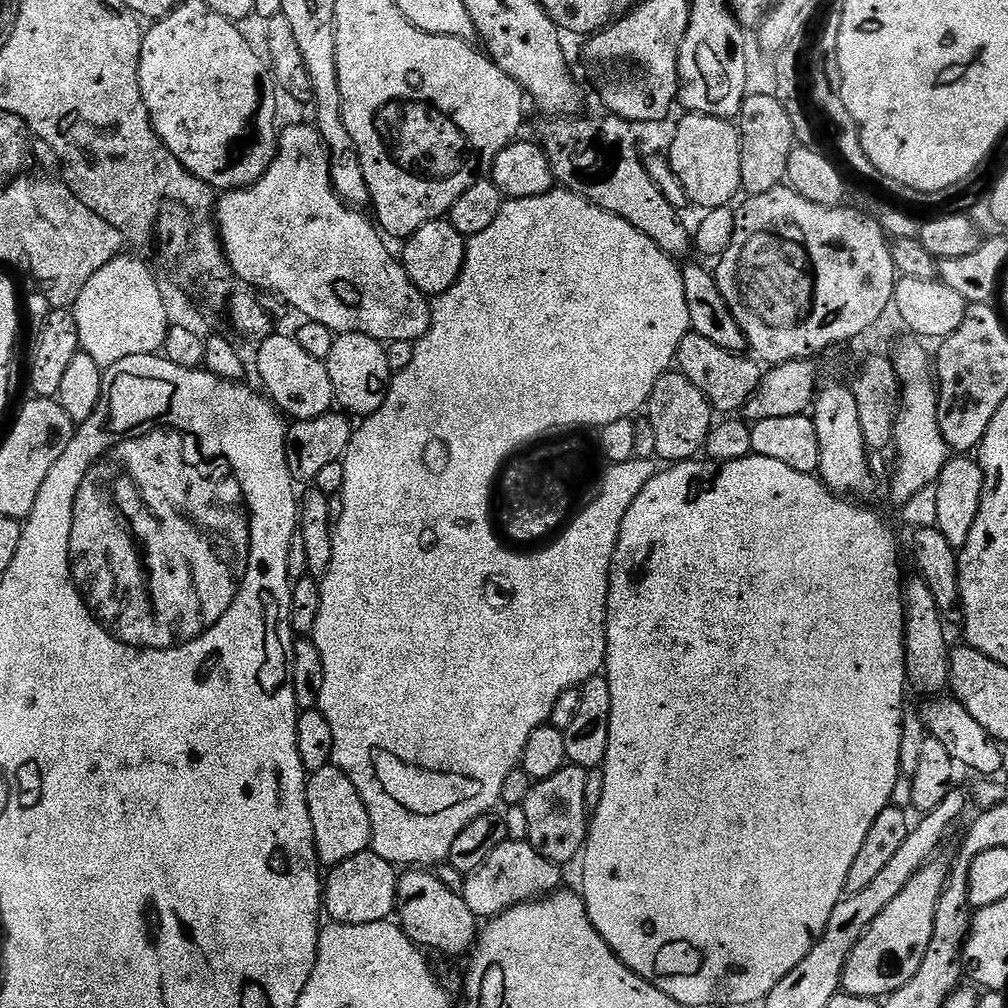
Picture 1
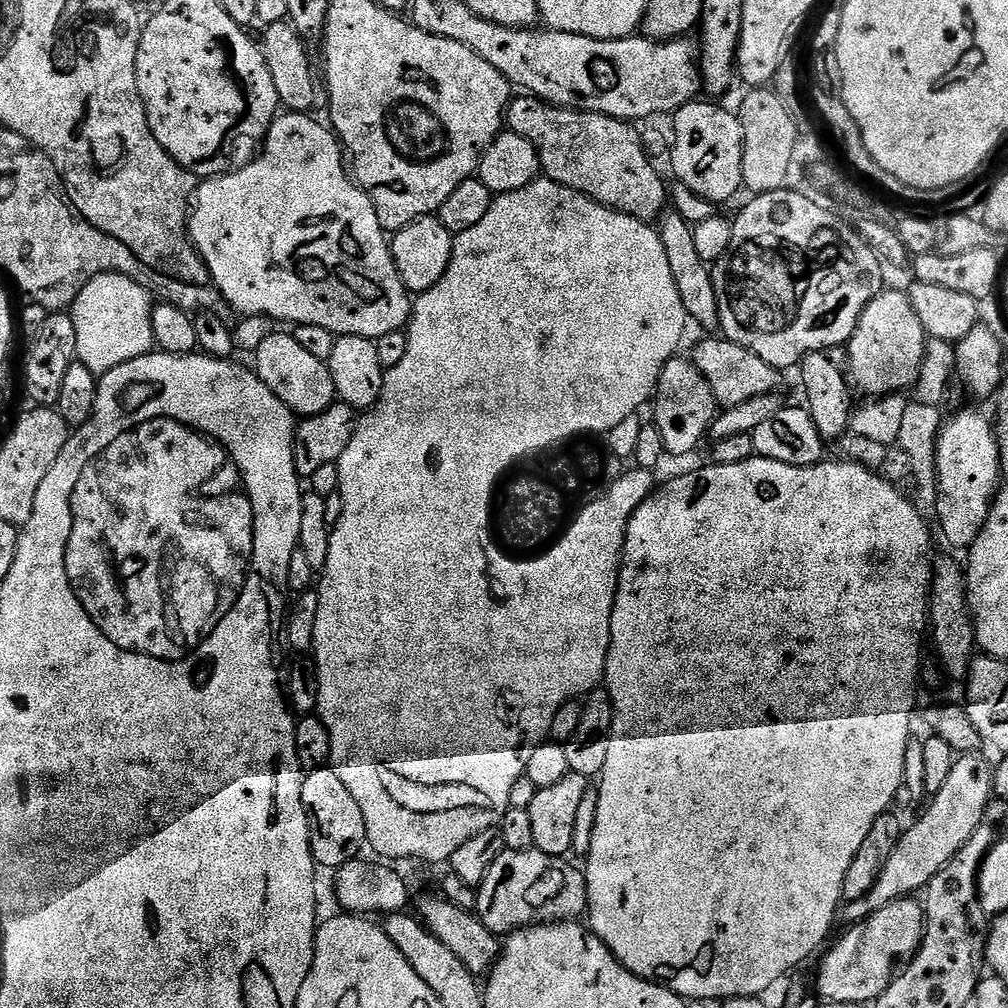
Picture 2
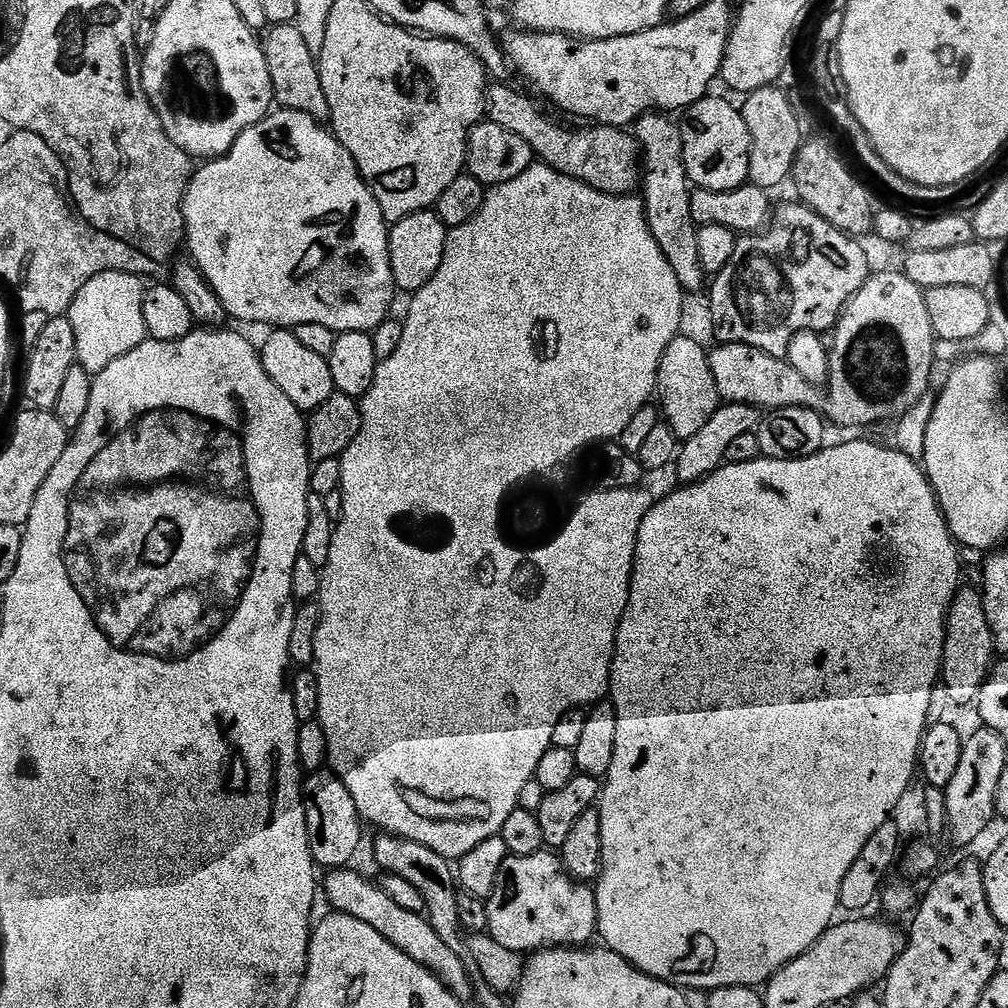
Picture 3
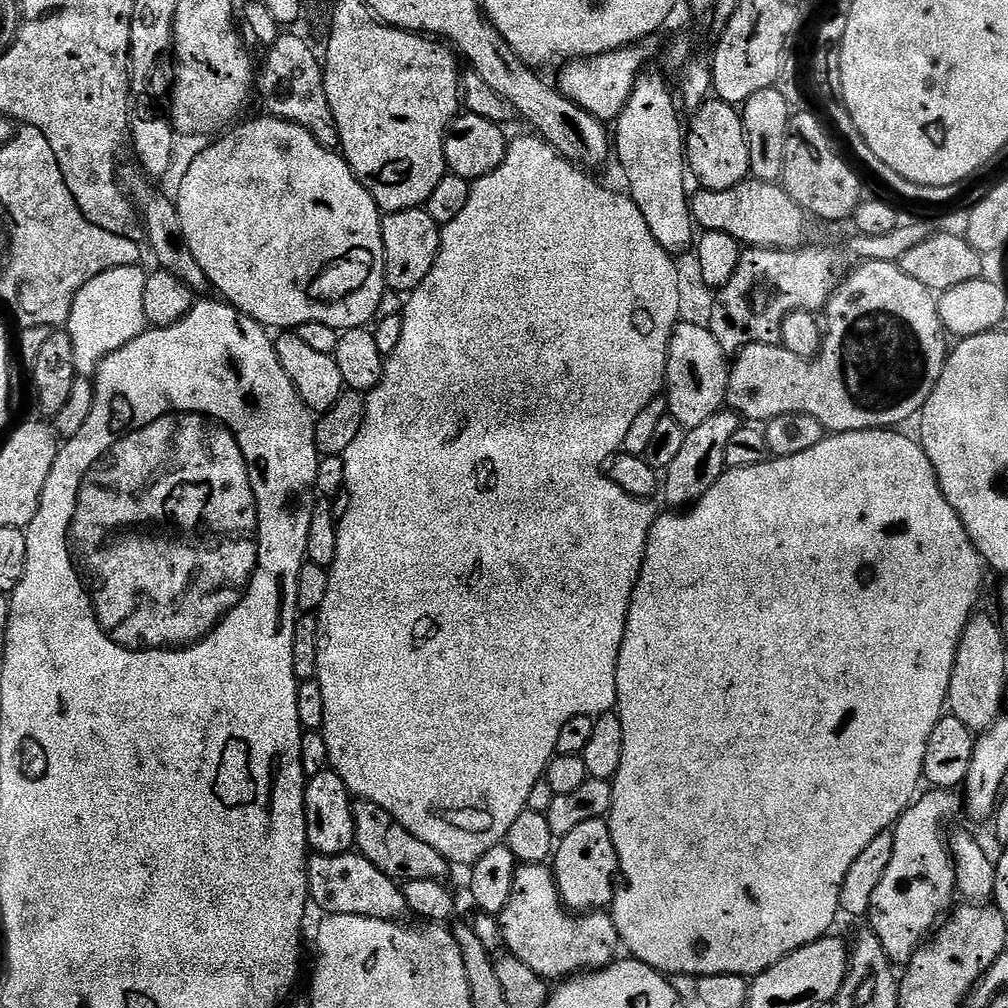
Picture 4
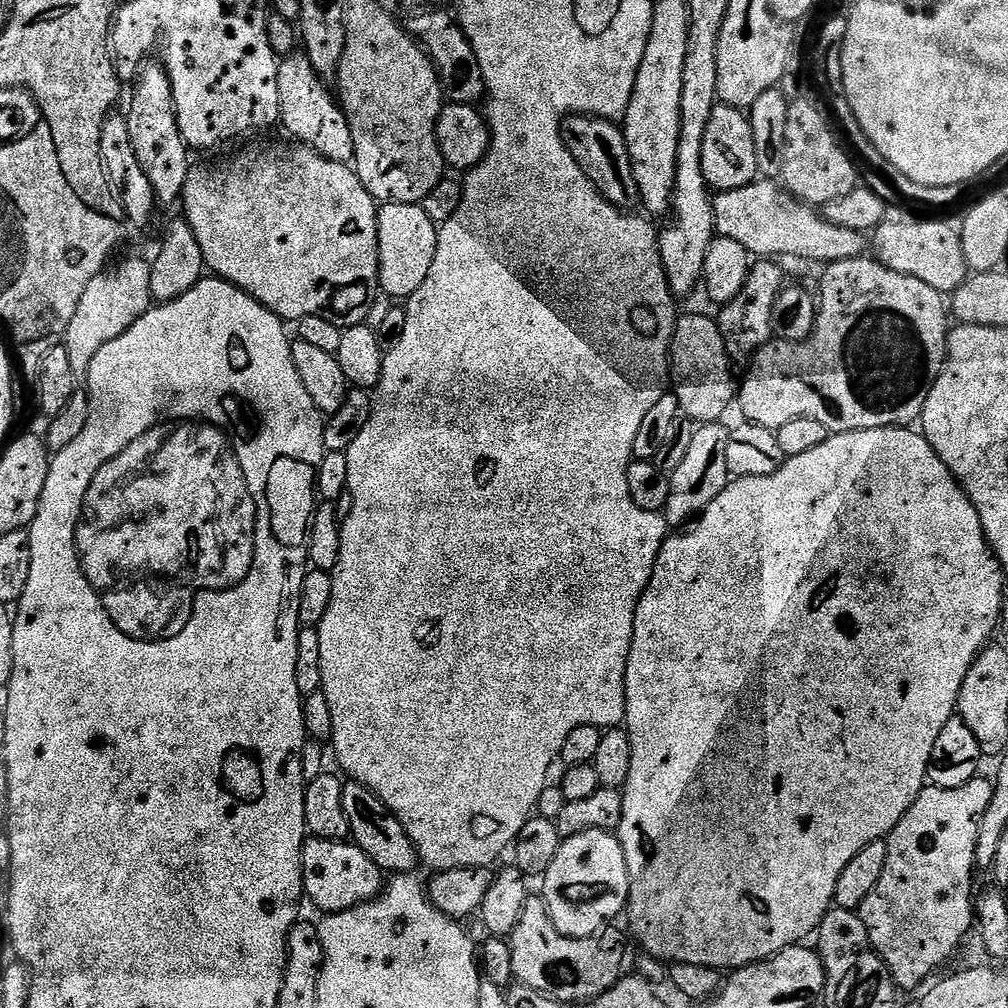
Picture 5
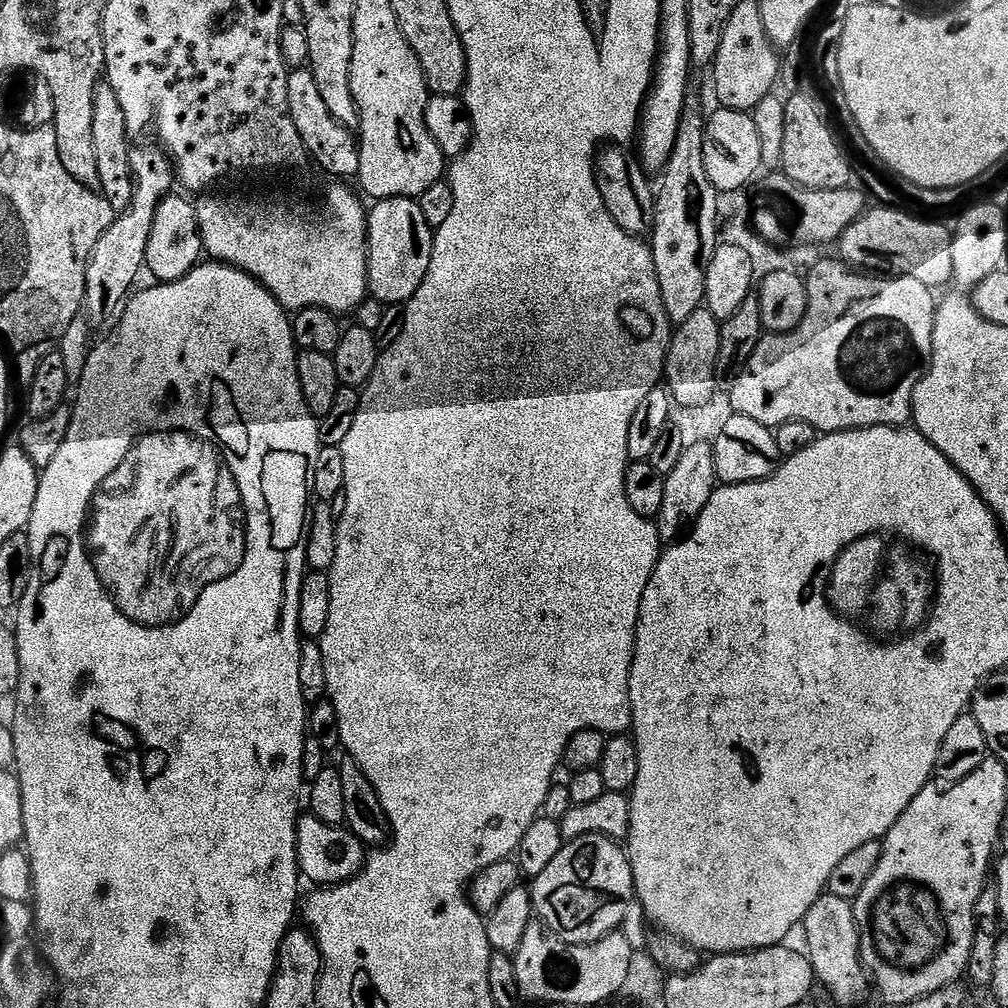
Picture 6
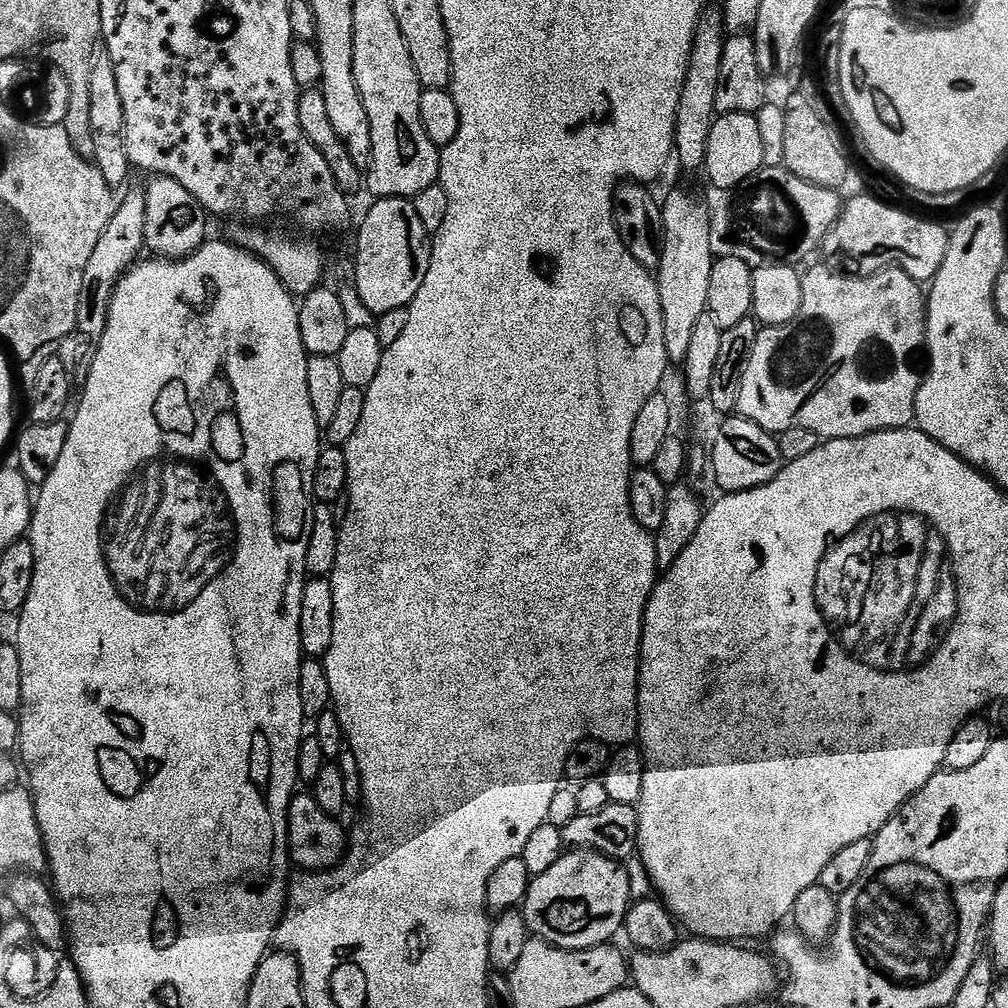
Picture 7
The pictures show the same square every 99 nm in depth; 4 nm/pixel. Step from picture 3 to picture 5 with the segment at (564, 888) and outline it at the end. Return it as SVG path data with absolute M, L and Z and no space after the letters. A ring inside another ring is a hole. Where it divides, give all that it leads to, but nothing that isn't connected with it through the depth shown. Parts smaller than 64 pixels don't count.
M536 894L529 895L527 902L524 903L522 914L512 931L510 943L514 954L515 979L526 986L534 986L534 990L542 990L542 994L560 1001L564 1006L580 1003L583 1005L589 1000L595 1000L597 996L615 986L622 979L622 973L625 971L623 970L624 936L616 926L605 927L586 938L563 936L554 926L543 899Z

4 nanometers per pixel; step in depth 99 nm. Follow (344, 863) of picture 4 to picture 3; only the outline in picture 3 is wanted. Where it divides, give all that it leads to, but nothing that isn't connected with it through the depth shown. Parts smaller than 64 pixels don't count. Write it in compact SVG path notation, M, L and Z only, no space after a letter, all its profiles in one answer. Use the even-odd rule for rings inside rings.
M345 866L327 873L328 876L322 880L322 896L328 899L329 909L346 914L350 918L358 918L358 922L366 922L373 930L378 930L386 942L398 946L406 958L414 958L426 970L433 972L461 1002L471 1001L474 996L474 978L468 974L465 957L454 954L442 938L438 938L434 926L421 913L405 910L398 906L390 894L380 887L375 879L367 880L356 872L351 872L351 867Z

